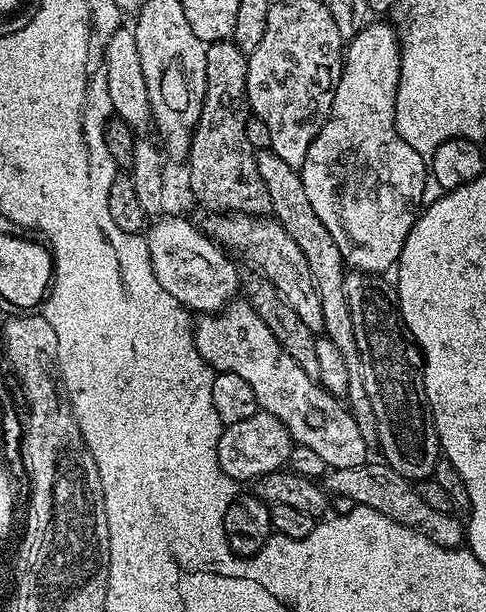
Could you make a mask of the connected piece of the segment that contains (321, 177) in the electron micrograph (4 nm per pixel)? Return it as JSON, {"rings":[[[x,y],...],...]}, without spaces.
{"rings":[[[386,20],[374,21],[367,24],[355,38],[349,39],[345,43],[342,55],[342,73],[338,75],[338,83],[334,85],[330,119],[326,121],[324,128],[320,128],[316,140],[312,140],[312,148],[308,148],[308,156],[304,156],[304,164],[300,167],[300,173],[304,192],[308,192],[308,200],[312,204],[312,212],[316,212],[316,216],[324,224],[324,228],[328,228],[328,232],[332,232],[332,240],[336,240],[336,248],[340,248],[342,261],[355,271],[381,275],[386,272],[382,270],[388,269],[389,266],[391,269],[397,263],[400,252],[404,248],[404,240],[414,226],[416,217],[414,205],[421,200],[422,193],[426,190],[426,182],[428,186],[428,162],[423,154],[412,148],[412,144],[408,144],[400,137],[394,126],[394,105],[396,104],[396,92],[400,80],[400,60],[402,59],[399,31],[395,27],[393,30],[388,23],[382,22]]]}

